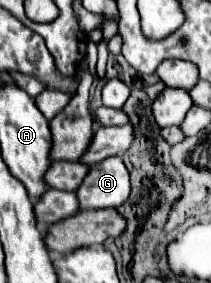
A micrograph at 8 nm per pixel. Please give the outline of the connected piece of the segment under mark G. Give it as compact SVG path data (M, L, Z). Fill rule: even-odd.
M111 156L105 158L105 162L91 166L87 178L83 178L75 194L79 198L81 210L97 210L121 206L129 198L129 192L129 172L119 156Z

